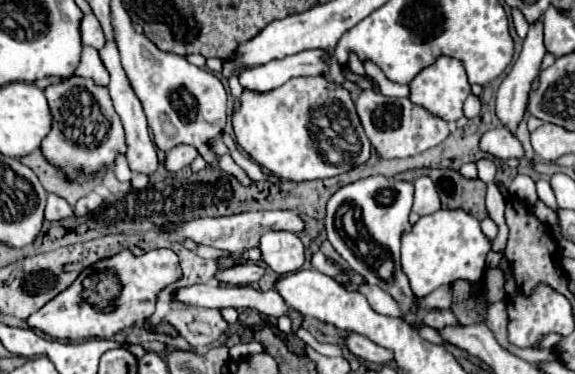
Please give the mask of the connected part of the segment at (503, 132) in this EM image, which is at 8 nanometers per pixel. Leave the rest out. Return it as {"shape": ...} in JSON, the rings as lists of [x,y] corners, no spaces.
{"shape":[[[496,127],[496,129],[490,129],[482,135],[480,139],[480,151],[488,157],[496,157],[496,159],[510,159],[510,157],[524,157],[524,151],[522,151],[522,145],[518,141],[518,137],[510,137],[510,131],[508,129],[502,129],[502,127]]]}

